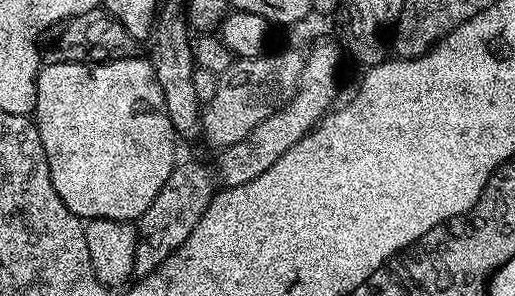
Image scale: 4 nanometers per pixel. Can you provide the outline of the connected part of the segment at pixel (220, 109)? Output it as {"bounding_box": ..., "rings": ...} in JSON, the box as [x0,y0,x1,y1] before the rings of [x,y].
{"bounding_box":[199,50,305,148],"rings":[[[280,50],[277,54],[265,52],[253,58],[236,58],[227,74],[220,78],[214,100],[203,107],[199,129],[204,129],[204,138],[215,148],[233,146],[242,140],[262,120],[278,112],[291,102],[300,83],[305,55],[296,50]]]}

